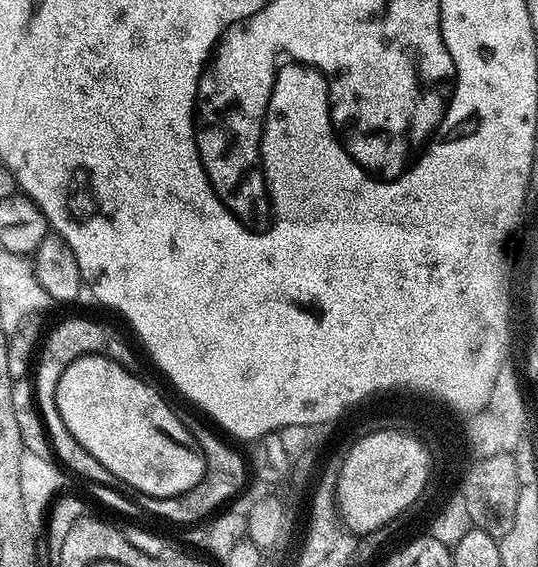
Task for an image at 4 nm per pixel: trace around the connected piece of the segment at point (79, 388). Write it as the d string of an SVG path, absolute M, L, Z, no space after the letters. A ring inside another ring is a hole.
M83 356L66 366L62 378L58 378L58 414L66 430L70 430L70 434L74 434L74 438L78 438L110 474L117 476L121 485L129 484L133 493L142 496L181 496L198 486L203 478L204 456L196 446L189 425L184 425L172 413L171 406L146 381L139 380L124 368L127 367L123 363L107 360L104 356Z

